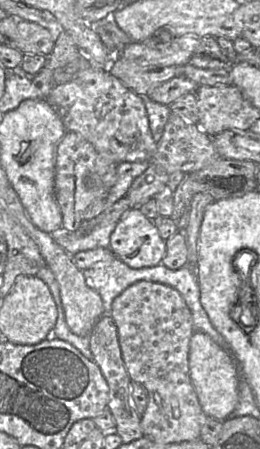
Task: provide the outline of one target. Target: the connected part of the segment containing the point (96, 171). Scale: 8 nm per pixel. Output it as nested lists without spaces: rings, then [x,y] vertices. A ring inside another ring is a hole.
[[[67,131],[57,146],[54,193],[62,215],[62,228],[75,232],[86,209],[98,199],[106,199],[116,181],[117,163],[106,160],[94,146],[75,132]]]

